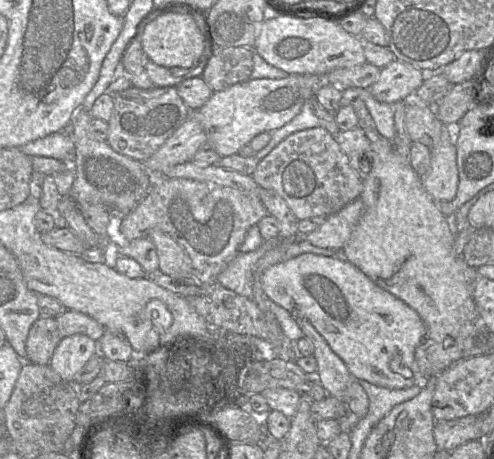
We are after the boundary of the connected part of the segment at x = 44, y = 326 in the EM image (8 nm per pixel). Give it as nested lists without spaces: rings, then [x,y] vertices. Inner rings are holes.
[[[55,317],[38,318],[29,329],[25,362],[49,365],[54,350],[62,338]]]

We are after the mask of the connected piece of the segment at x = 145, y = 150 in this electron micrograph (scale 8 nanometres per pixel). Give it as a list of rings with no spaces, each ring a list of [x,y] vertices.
[[[134,86],[112,93],[114,107],[108,120],[107,143],[119,154],[138,161],[151,157],[184,122],[190,110],[175,86],[141,89]]]

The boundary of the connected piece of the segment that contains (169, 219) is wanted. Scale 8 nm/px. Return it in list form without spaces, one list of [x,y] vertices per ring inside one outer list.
[[[154,174],[149,194],[122,216],[120,231],[128,240],[148,237],[153,229],[165,232],[189,255],[192,276],[203,283],[213,283],[239,253],[249,228],[267,214],[258,195],[244,195],[209,181]]]

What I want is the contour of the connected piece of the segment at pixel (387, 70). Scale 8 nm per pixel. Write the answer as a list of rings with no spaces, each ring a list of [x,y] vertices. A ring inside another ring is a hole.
[[[394,59],[381,68],[378,80],[369,89],[379,102],[395,104],[411,98],[426,78],[426,72]]]

